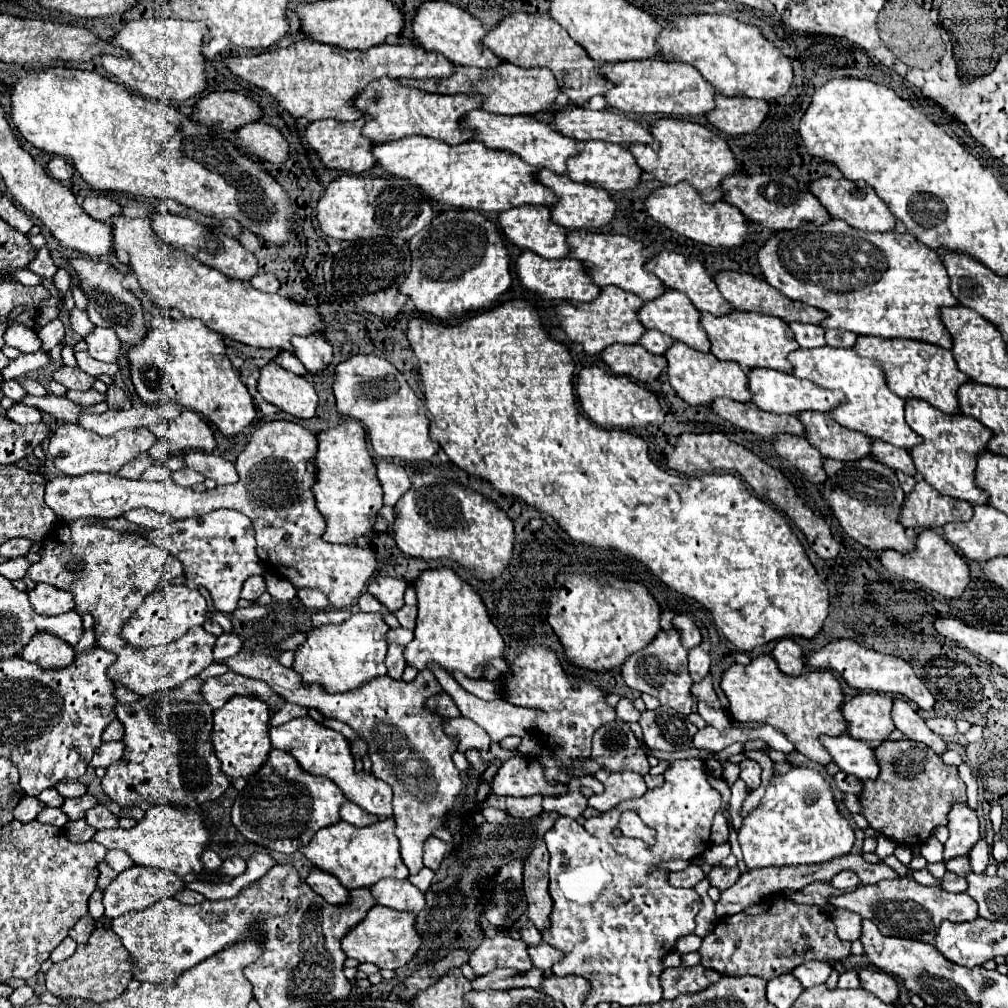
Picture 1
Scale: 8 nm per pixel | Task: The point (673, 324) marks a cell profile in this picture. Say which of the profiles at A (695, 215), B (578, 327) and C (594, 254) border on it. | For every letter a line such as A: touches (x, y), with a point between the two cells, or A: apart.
A: apart
B: touches (639, 317)
C: touches (657, 297)

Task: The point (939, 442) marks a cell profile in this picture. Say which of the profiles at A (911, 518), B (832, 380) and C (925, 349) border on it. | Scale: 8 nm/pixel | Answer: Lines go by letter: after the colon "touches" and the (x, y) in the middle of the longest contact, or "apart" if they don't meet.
A: touches (943, 493)
B: touches (911, 427)
C: touches (933, 406)

